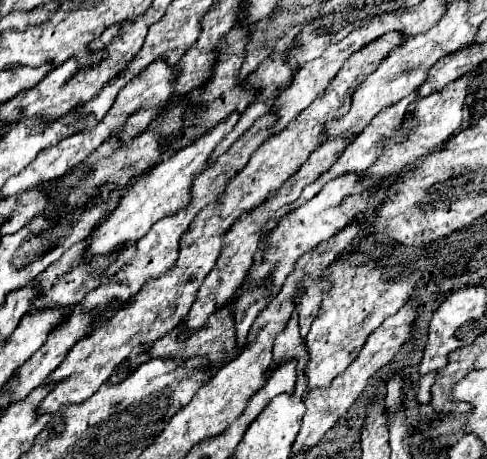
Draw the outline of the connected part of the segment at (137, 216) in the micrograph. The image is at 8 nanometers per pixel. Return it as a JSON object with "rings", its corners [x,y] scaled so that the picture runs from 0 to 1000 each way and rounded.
{"rings":[[[483,246],[474,264],[458,264],[458,272],[441,272],[441,281],[433,281],[425,298],[409,298],[400,316],[384,316],[384,325],[368,325],[359,342],[343,342],[331,351],[331,359],[310,364],[310,377],[281,386],[261,407],[261,420],[253,420],[253,438],[244,438],[244,455],[236,455],[236,464],[228,464],[228,473],[220,473],[220,481],[211,481],[211,490],[203,490],[203,499],[195,499],[187,516],[179,516],[179,542],[175,542],[179,564],[195,556],[220,556],[236,538],[257,529],[281,529],[285,516],[294,516],[318,481],[335,473],[351,473],[368,464],[368,455],[380,455],[392,442],[392,403],[400,386],[409,386],[433,364],[437,325],[483,277],[487,259],[491,246]]]}

